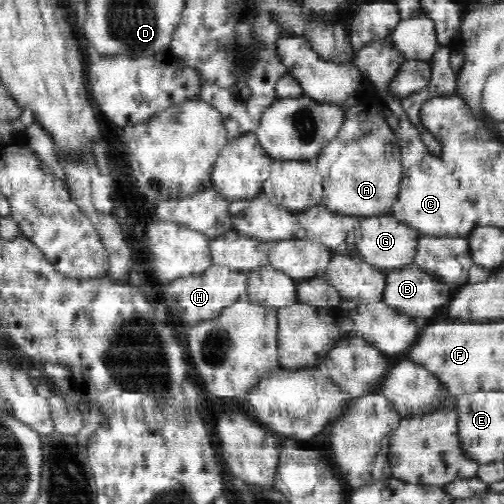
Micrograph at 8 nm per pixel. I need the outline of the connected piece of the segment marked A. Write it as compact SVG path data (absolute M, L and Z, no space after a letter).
M360 100L352 102L346 110L338 136L318 155L318 170L324 184L321 203L328 210L364 217L390 212L400 192L403 168L399 141L386 120L377 109L368 109Z

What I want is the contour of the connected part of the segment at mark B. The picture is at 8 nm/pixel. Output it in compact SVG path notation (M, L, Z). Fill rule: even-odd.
M410 264L410 266L392 269L387 272L383 302L406 316L430 318L442 306L447 307L452 298L450 292L454 292L450 285L442 284L442 282L439 282L434 277L424 274L416 264Z

